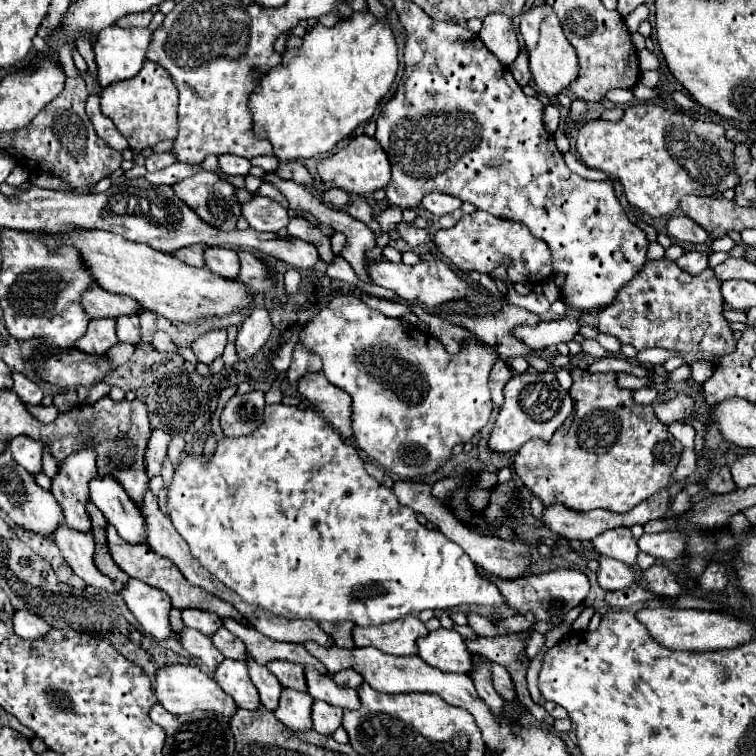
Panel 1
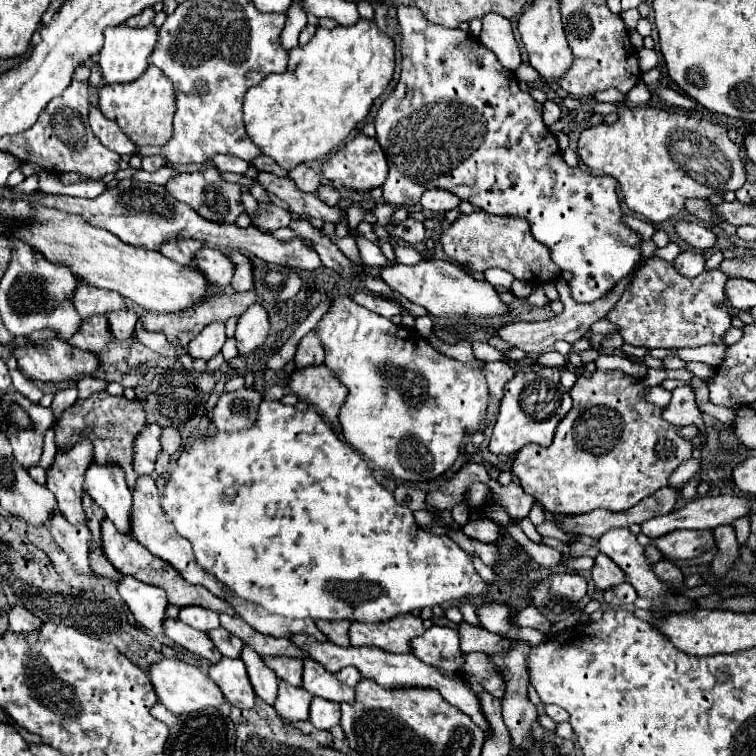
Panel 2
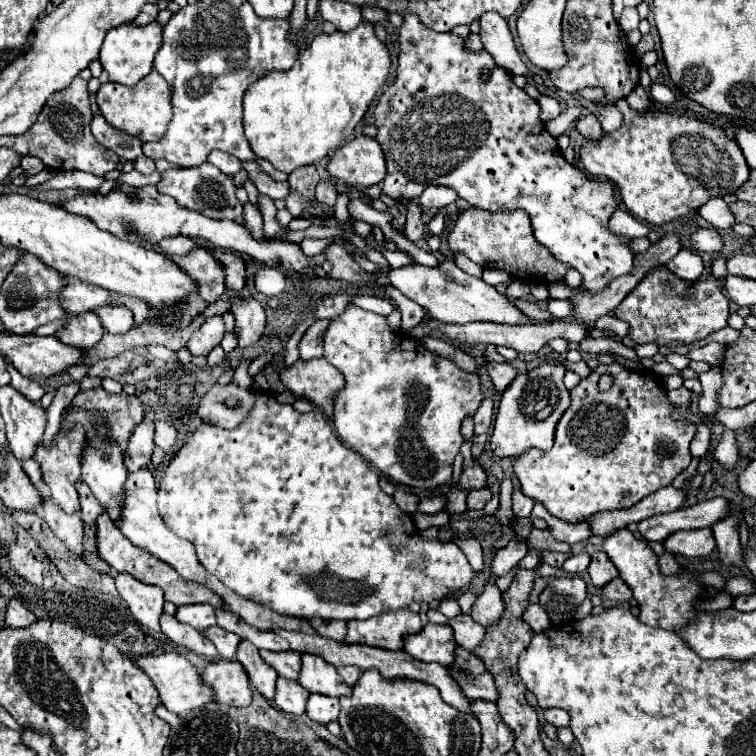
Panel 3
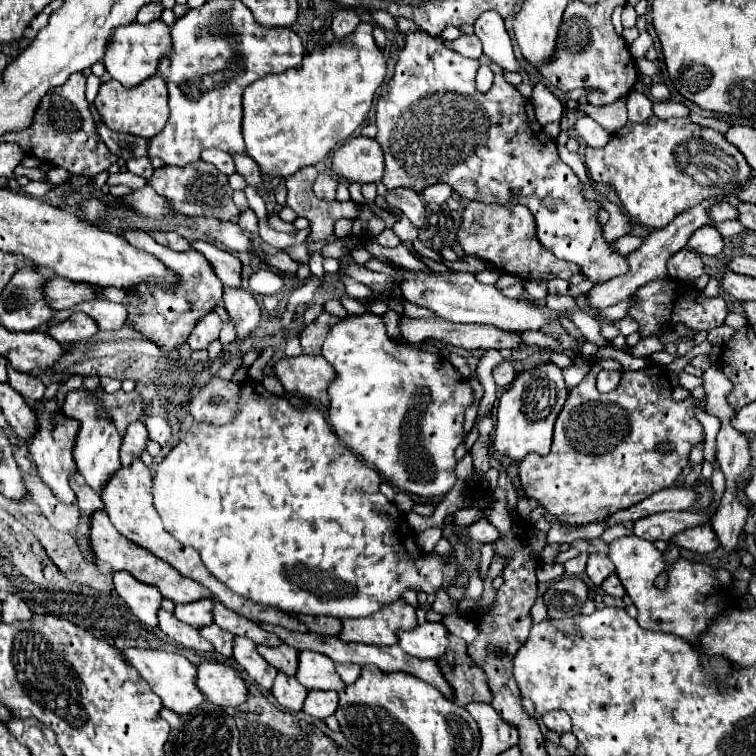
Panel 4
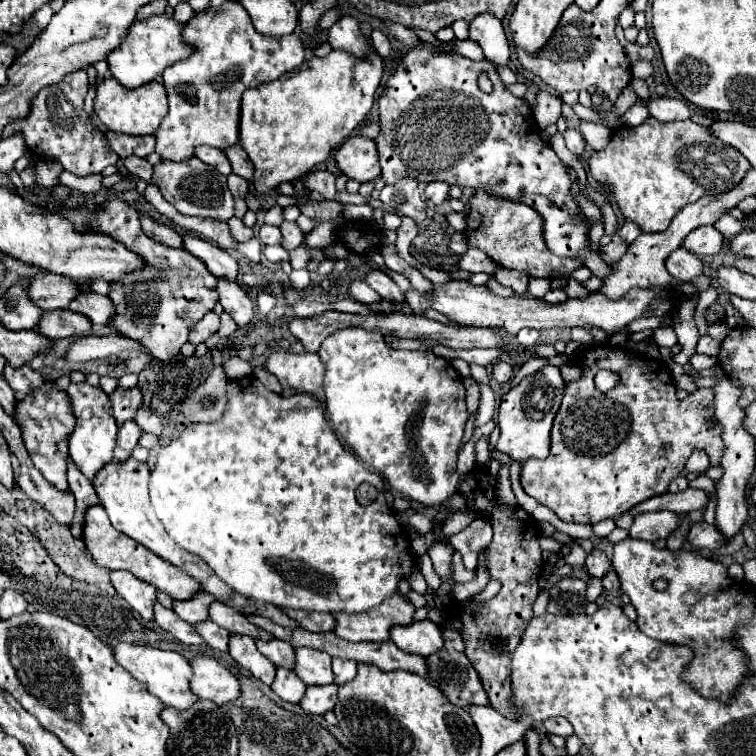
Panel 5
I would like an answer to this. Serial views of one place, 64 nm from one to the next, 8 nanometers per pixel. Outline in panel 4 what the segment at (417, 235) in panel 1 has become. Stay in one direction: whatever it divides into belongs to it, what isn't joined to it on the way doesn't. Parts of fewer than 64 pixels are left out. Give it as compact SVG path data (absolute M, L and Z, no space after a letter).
M396 188L396 190L388 192L386 200L392 206L400 208L410 218L410 222L416 228L424 226L424 222L426 222L426 208L424 208L424 202L422 202L422 198L420 198L418 192L408 190L408 188Z

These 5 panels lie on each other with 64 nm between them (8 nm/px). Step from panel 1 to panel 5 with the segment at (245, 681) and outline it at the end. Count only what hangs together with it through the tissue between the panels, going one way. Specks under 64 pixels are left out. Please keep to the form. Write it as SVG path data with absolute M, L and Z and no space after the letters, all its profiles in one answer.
M196 656L190 664L194 670L190 688L198 698L206 698L222 706L240 696L238 678L218 660L208 656Z

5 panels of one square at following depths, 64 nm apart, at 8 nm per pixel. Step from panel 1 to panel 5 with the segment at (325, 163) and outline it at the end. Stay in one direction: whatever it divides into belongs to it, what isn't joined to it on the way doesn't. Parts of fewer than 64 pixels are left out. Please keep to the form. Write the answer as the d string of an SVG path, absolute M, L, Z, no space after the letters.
M364 136L348 138L334 154L342 174L358 182L370 182L380 176L380 158L376 142Z

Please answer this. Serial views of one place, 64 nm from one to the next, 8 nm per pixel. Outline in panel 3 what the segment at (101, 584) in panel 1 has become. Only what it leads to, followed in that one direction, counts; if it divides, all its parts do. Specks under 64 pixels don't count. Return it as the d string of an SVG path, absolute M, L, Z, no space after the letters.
M46 500L42 504L42 510L44 510L44 520L50 526L50 530L66 544L66 548L74 556L82 558L84 556L84 546L82 546L84 524L80 520L80 514L64 514L60 506L54 504L52 500Z

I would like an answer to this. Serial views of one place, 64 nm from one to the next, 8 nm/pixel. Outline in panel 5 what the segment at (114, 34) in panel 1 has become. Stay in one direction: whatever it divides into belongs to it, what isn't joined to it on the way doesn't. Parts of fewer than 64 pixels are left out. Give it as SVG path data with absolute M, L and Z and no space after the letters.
M166 14L132 22L132 28L128 28L120 46L108 54L108 70L124 88L138 88L146 82L158 80L166 66L176 60L188 58L192 52L190 46L180 40L180 28L182 24Z

